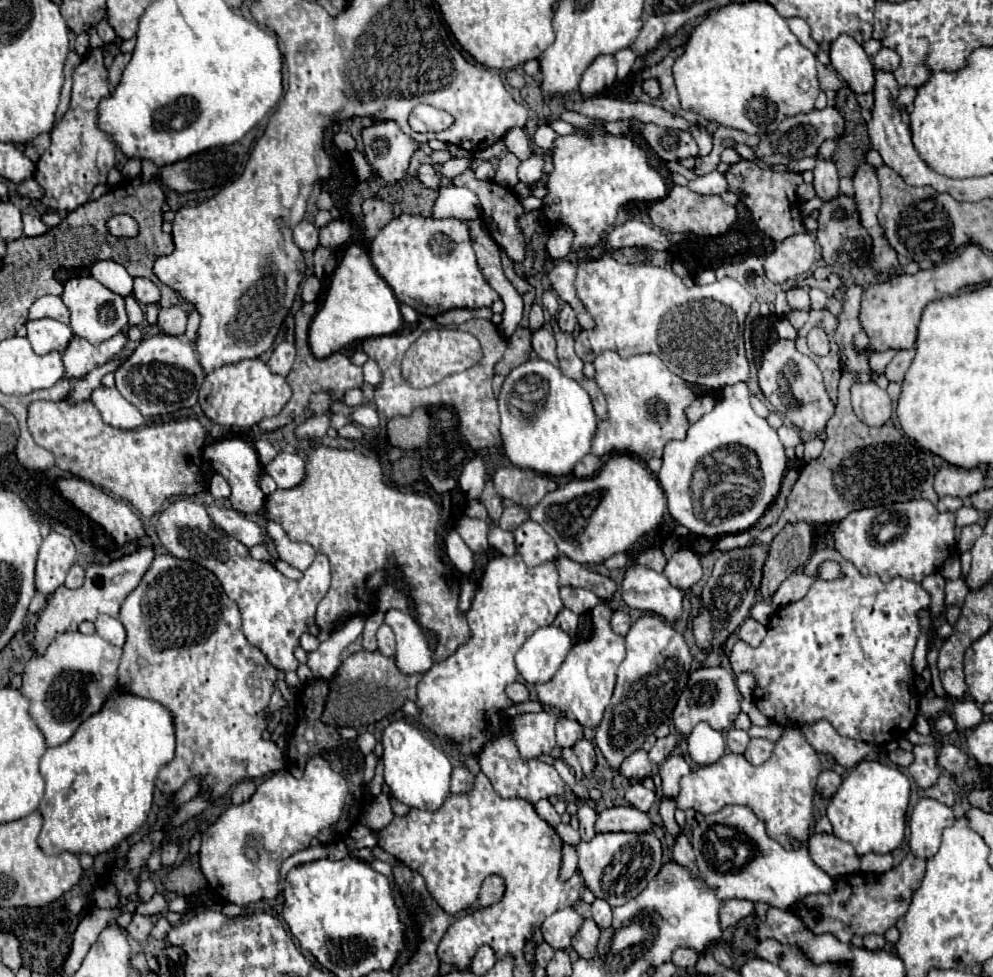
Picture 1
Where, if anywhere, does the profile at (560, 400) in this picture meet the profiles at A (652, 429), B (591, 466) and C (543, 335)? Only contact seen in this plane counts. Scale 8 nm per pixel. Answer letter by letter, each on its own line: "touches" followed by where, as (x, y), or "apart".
A: touches (593, 437)
B: touches (579, 460)
C: touches (548, 361)

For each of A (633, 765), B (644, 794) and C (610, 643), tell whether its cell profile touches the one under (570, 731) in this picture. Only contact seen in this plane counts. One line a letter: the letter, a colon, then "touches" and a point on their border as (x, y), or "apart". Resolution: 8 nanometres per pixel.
A: apart
B: apart
C: touches (573, 719)

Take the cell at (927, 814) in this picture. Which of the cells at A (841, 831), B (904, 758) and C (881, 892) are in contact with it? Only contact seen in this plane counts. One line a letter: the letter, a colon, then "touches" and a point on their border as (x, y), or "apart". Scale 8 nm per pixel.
A: touches (906, 832)
B: apart
C: touches (917, 856)

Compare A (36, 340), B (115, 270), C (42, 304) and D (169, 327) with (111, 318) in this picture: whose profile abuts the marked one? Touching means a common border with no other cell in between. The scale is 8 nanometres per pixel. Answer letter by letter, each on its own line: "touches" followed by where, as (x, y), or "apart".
A: touches (71, 329)
B: touches (106, 287)
C: touches (66, 307)
D: apart

